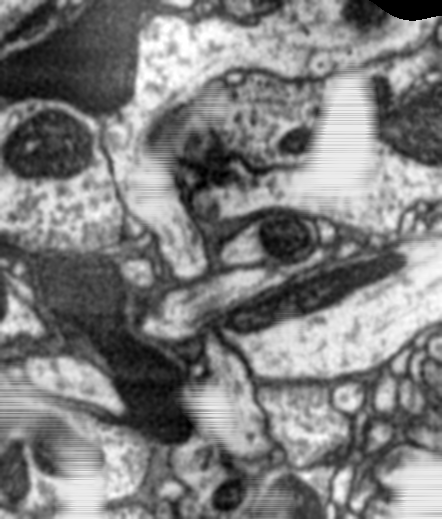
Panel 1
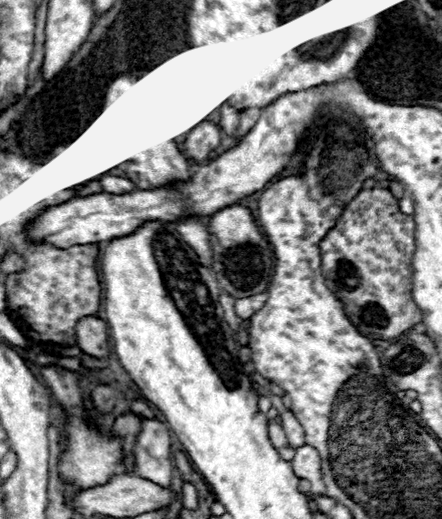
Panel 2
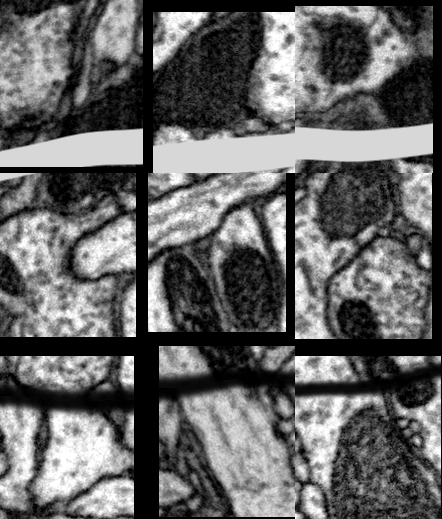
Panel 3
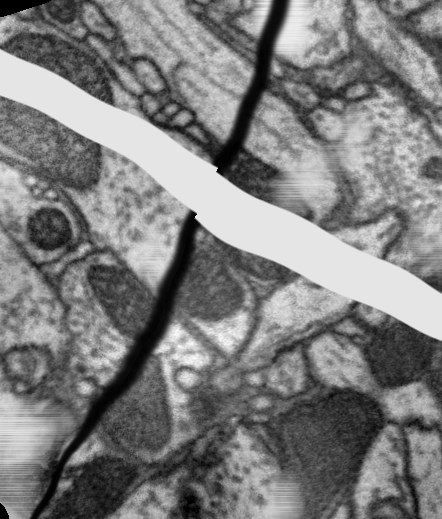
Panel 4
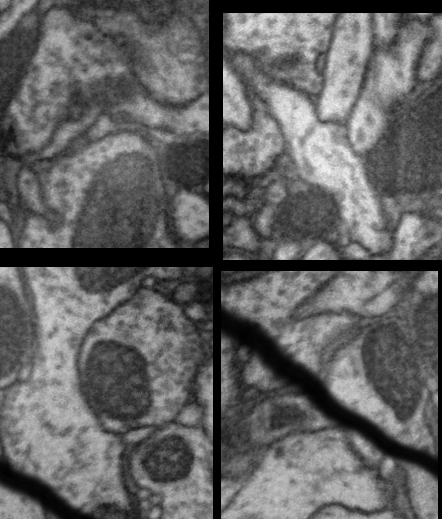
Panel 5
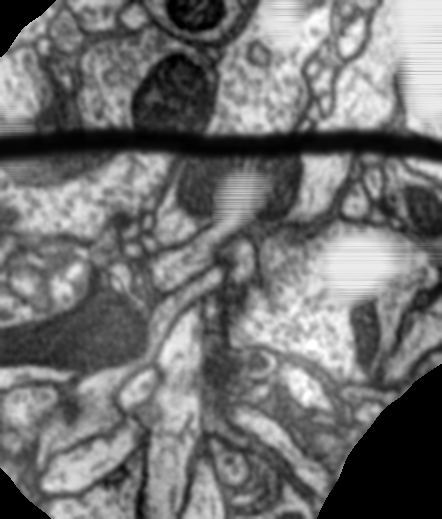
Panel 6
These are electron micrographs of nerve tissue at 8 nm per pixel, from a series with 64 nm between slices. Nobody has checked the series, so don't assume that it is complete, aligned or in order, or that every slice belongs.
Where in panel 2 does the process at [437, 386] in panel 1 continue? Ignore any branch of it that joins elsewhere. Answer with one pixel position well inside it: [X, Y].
[128, 427]

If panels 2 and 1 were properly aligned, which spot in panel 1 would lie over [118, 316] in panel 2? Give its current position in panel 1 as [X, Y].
[331, 364]

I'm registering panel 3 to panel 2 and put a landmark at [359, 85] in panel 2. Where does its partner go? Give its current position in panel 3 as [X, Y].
[375, 109]

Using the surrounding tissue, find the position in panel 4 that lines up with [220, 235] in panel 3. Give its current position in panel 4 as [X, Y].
[245, 310]

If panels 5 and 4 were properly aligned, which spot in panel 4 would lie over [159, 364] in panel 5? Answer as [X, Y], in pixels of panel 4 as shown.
[93, 325]

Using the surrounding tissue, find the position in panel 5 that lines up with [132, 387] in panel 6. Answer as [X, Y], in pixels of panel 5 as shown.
[366, 134]

